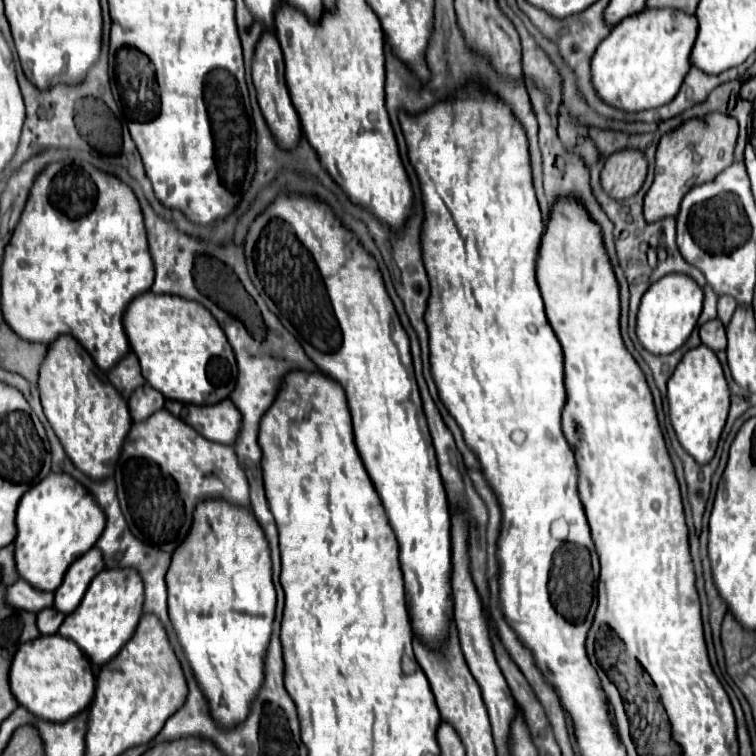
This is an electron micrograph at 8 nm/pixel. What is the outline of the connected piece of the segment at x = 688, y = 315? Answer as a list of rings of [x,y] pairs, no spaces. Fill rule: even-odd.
[[[667,274],[643,294],[637,314],[639,342],[653,354],[671,354],[689,338],[703,308],[703,290],[687,274]]]

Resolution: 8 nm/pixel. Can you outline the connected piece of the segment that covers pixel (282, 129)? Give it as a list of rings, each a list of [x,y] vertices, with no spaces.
[[[263,30],[257,46],[255,46],[255,54],[253,54],[253,84],[257,90],[257,100],[261,106],[261,112],[271,128],[271,132],[275,134],[277,142],[283,148],[293,148],[297,146],[297,140],[301,136],[301,126],[299,126],[299,116],[295,114],[295,106],[289,98],[289,90],[285,84],[285,66],[283,66],[283,54],[277,42],[275,32],[271,30]]]

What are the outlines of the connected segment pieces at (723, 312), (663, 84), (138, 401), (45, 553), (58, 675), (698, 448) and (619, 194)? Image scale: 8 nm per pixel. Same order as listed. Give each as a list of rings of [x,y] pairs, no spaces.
[[[723,294],[721,298],[719,298],[719,320],[723,322],[723,324],[727,324],[727,320],[731,320],[731,314],[735,312],[735,308],[737,308],[737,302],[735,302],[735,298],[733,296],[729,296],[729,294]]]
[[[651,8],[641,10],[619,22],[611,34],[599,44],[591,74],[597,94],[611,106],[635,112],[659,108],[679,92],[679,86],[691,68],[691,50],[697,38],[697,16],[683,10]]]
[[[149,384],[137,388],[131,398],[129,398],[129,410],[131,410],[131,418],[135,422],[141,422],[145,420],[147,416],[151,416],[155,410],[163,408],[165,404],[165,398],[155,390],[151,388]]]
[[[51,472],[43,482],[35,484],[27,494],[23,494],[17,508],[17,538],[15,538],[15,562],[23,580],[31,582],[31,586],[39,590],[53,592],[61,586],[63,576],[71,562],[81,558],[89,548],[95,546],[97,538],[105,528],[105,514],[89,494],[89,490],[71,478],[65,472]]]
[[[61,634],[39,636],[27,644],[23,644],[11,666],[11,690],[21,706],[27,706],[35,716],[65,722],[67,718],[85,710],[95,692],[95,676],[91,670],[89,658],[75,646],[73,640],[63,638]]]
[[[699,344],[697,348],[689,350],[681,358],[679,366],[675,368],[675,372],[671,374],[667,382],[671,424],[677,432],[681,446],[699,464],[707,464],[717,450],[717,442],[719,442],[719,436],[723,432],[723,426],[729,414],[729,396],[731,396],[729,386],[727,386],[723,368],[719,364],[719,358],[705,344]]]
[[[625,148],[625,150],[619,150],[619,152],[615,152],[607,158],[603,174],[601,174],[601,184],[603,184],[605,192],[611,198],[627,200],[631,194],[639,192],[639,188],[645,182],[645,176],[647,176],[647,158],[645,158],[645,154],[641,150],[635,150],[635,148]]]

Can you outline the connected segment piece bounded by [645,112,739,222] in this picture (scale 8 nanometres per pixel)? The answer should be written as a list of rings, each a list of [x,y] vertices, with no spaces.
[[[711,112],[705,118],[691,118],[679,128],[667,132],[657,146],[655,180],[645,196],[645,220],[655,222],[665,216],[677,216],[683,196],[697,184],[713,180],[721,170],[733,164],[733,148],[737,140],[737,120]]]

